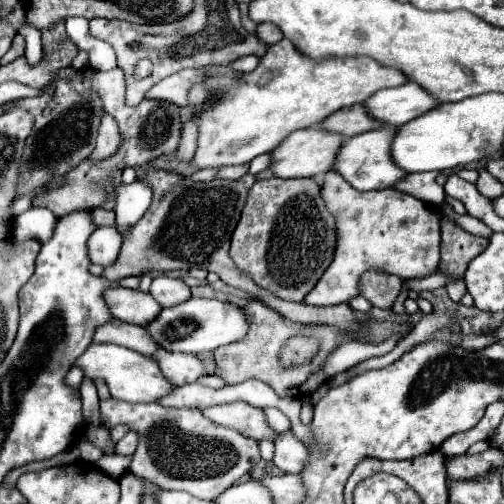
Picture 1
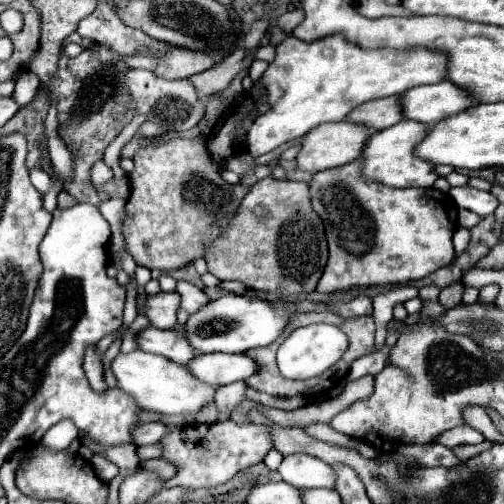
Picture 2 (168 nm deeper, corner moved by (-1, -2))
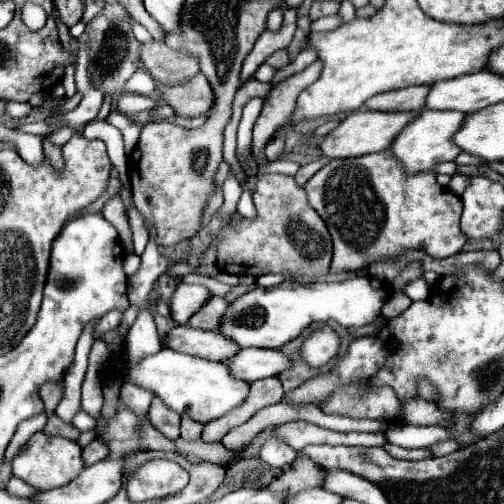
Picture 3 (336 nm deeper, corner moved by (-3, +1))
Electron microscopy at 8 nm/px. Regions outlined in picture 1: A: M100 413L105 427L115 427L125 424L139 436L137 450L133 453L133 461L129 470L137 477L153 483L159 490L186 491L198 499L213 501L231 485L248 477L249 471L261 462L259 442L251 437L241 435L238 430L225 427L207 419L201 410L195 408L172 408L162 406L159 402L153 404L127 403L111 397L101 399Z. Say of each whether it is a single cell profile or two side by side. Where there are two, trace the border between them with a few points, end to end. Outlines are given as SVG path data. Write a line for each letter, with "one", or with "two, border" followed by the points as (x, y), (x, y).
A: one

